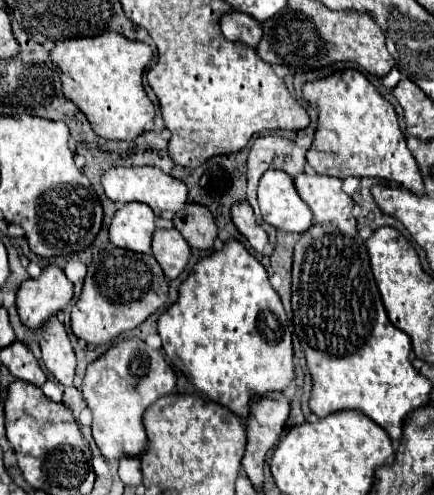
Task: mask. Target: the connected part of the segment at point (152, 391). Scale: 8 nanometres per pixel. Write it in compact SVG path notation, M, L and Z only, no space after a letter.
M141 339L119 341L87 367L83 379L83 397L93 411L93 439L109 461L141 457L147 449L143 429L145 411L161 397L175 391L175 371L161 353L147 347Z

